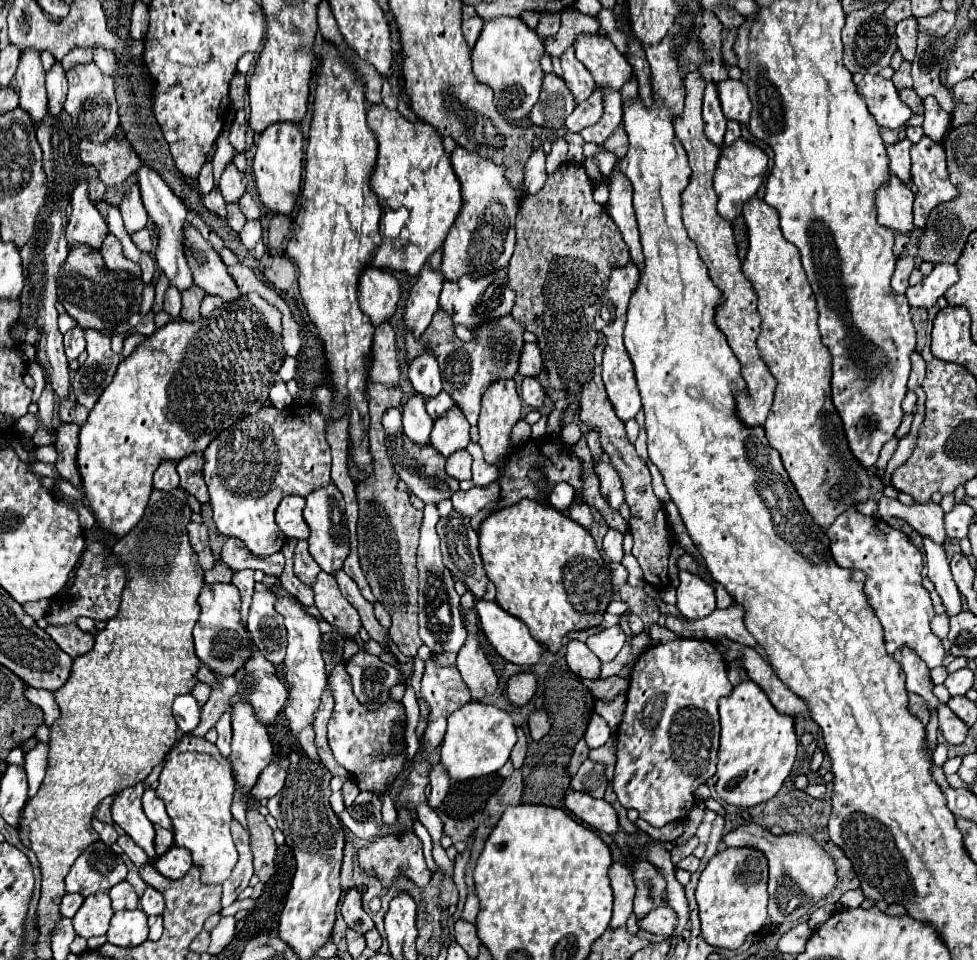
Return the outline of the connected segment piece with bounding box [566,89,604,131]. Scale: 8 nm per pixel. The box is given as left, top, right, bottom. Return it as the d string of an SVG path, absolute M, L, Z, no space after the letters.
M596 89L592 97L588 97L584 103L576 105L574 113L568 115L566 127L570 131L580 131L588 125L594 125L602 117L602 113L604 113L604 95L600 89Z

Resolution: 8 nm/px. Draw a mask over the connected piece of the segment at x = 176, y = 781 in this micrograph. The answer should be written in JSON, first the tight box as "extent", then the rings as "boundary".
{"extent":[156,733,238,883],"boundary":[[[192,733],[182,735],[172,747],[158,779],[156,795],[166,803],[174,827],[174,843],[192,851],[194,865],[202,867],[204,883],[224,883],[238,861],[238,851],[230,835],[234,789],[230,761],[222,757],[214,743]]]}

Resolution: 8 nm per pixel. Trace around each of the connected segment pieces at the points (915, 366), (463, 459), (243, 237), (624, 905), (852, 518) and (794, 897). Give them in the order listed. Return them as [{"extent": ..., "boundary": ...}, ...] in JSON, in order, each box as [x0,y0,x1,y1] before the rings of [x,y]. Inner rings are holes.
[{"extent":[908,353,926,391],"boundary":[[[912,353],[912,373],[910,373],[908,389],[916,391],[922,385],[924,377],[926,377],[926,361],[922,359],[920,353]]]},{"extent":[446,449,472,481],"boundary":[[[462,449],[462,451],[456,451],[452,457],[448,457],[448,461],[446,461],[446,473],[450,477],[458,479],[458,481],[472,479],[470,465],[472,465],[472,457],[468,455],[466,449]]]},{"extent":[240,219,262,251],"boundary":[[[258,219],[256,221],[246,221],[244,229],[240,231],[240,241],[244,243],[244,247],[252,251],[260,239],[262,239],[262,225],[260,225],[260,221]]]},{"extent":[610,863,634,929],"boundary":[[[614,863],[610,869],[610,883],[614,891],[614,915],[610,921],[610,929],[624,927],[628,917],[634,913],[632,911],[632,899],[634,899],[634,879],[632,873],[626,865]]]},{"extent":[826,509,946,669],"boundary":[[[848,509],[838,515],[826,529],[826,535],[830,539],[832,557],[840,567],[860,569],[866,573],[864,593],[874,615],[884,627],[886,651],[894,655],[900,647],[908,647],[920,655],[930,669],[944,665],[946,649],[942,647],[942,639],[930,629],[930,621],[936,613],[928,591],[922,587],[924,559],[922,553],[910,543],[908,535],[892,529],[882,519],[866,517],[856,509]]]},{"extent":[722,823,836,925],"boundary":[[[746,823],[722,837],[722,847],[748,847],[748,845],[764,851],[768,857],[768,869],[770,869],[768,917],[774,925],[780,925],[784,921],[798,921],[802,915],[806,915],[812,903],[816,903],[834,889],[836,883],[834,861],[808,833],[784,833],[776,837],[756,823]]]}]

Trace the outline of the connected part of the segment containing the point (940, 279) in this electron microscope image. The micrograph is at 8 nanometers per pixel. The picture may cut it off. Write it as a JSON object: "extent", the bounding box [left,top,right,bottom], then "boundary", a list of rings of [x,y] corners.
{"extent":[906,263,958,307],"boundary":[[[936,263],[932,273],[920,285],[908,287],[906,297],[912,307],[932,307],[958,281],[958,269],[952,263]]]}

